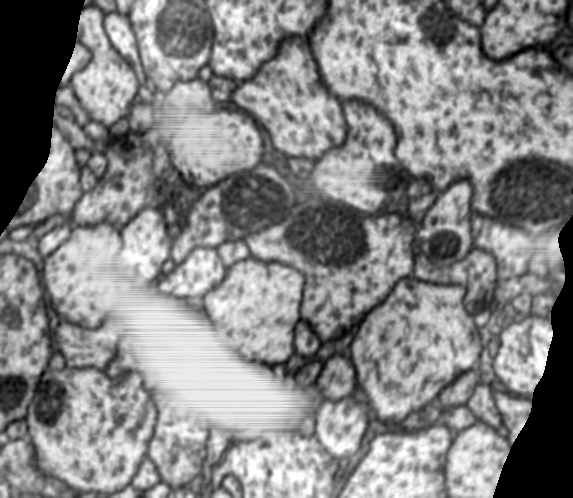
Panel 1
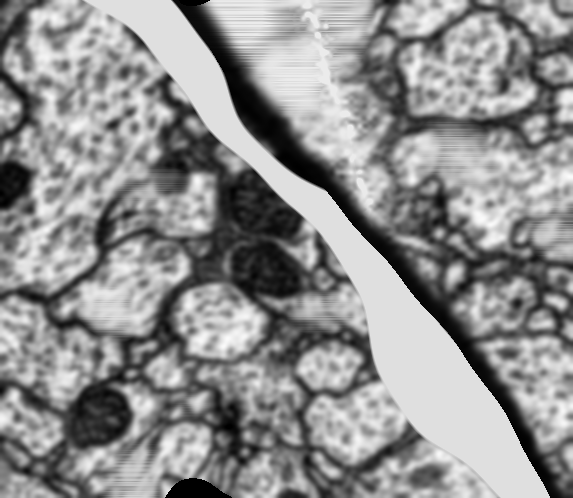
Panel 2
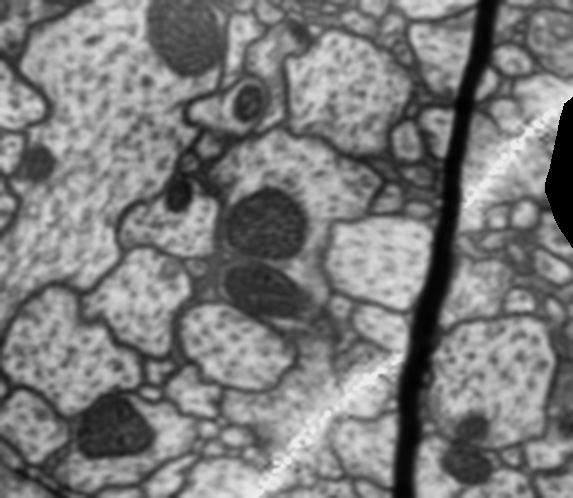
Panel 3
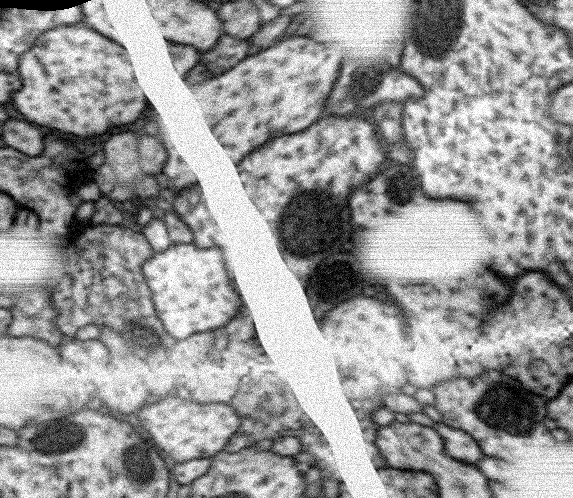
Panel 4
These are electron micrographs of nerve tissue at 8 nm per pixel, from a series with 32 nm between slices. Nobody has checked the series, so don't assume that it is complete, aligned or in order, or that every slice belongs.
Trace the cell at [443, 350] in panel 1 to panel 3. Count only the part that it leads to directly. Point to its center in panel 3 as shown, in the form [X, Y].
[340, 86]

